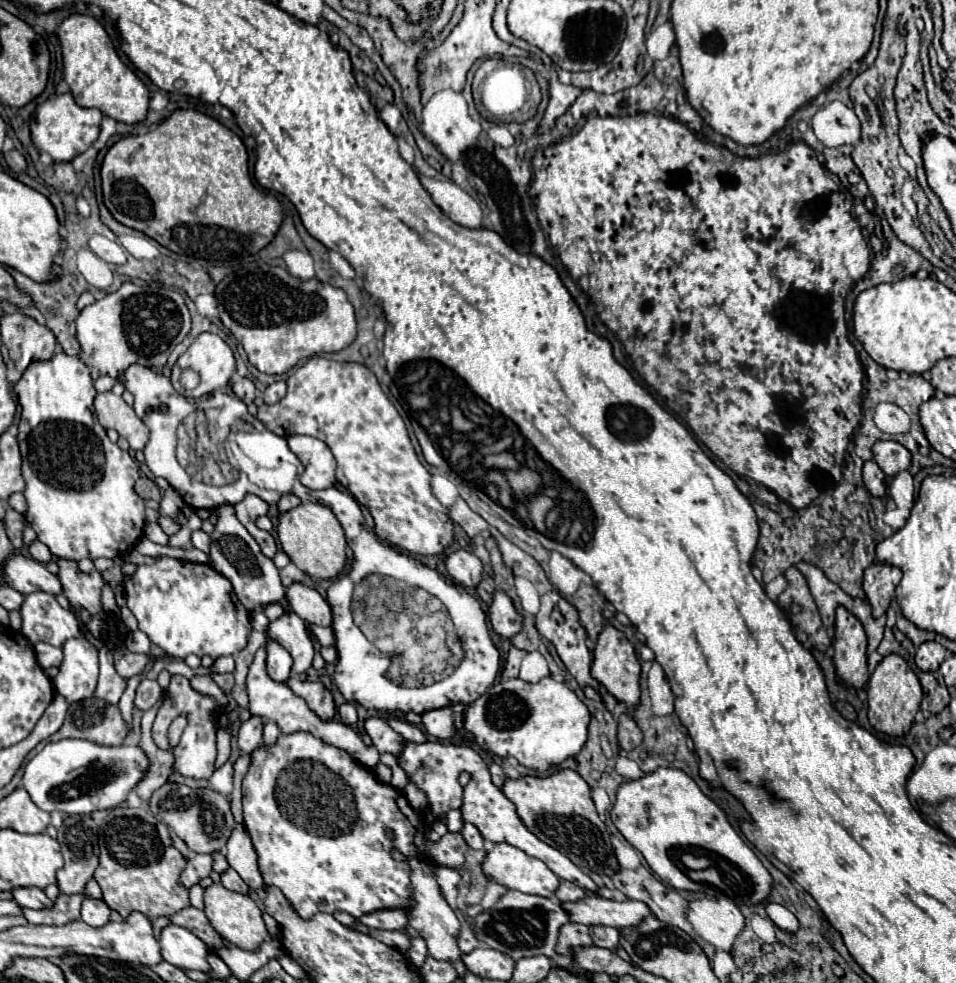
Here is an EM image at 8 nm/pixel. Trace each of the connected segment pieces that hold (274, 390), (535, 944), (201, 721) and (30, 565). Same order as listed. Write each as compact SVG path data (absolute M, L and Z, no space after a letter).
M276 381L266 387L264 391L264 403L278 403L286 395L286 381Z
M508 891L502 895L502 899L490 909L484 911L476 917L474 923L474 935L484 941L486 945L490 945L492 949L498 949L510 957L514 957L514 961L524 959L524 957L532 957L532 955L546 955L546 957L556 957L556 939L558 939L558 931L562 925L566 925L568 913L562 909L560 901L552 901L548 897L540 897L540 895L528 895L522 891Z
M174 675L170 681L170 701L164 701L164 705L160 707L156 721L152 725L152 739L160 749L168 749L168 727L170 723L180 717L186 715L188 725L182 733L182 739L178 743L178 747L174 749L174 759L176 759L176 771L184 777L192 777L192 779L208 779L214 771L214 761L216 761L216 729L214 729L214 721L218 717L218 703L212 697L204 697L200 693L196 693L188 679L182 675Z
M12 555L6 561L6 583L20 593L34 593L34 591L46 591L52 595L62 593L62 583L58 575L50 573L44 563L38 563L24 555Z

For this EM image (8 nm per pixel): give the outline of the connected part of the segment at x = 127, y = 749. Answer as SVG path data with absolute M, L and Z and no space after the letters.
M62 739L48 743L24 769L22 785L42 811L88 815L122 805L128 793L144 779L150 759L140 745L106 747L86 739Z

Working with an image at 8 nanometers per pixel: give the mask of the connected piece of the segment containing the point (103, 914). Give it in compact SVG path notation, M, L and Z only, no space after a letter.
M84 899L82 901L82 921L92 927L102 927L110 919L110 909L104 901L96 899Z

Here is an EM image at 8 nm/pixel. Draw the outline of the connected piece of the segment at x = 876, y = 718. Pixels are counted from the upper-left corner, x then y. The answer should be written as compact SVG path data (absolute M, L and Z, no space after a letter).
M886 655L874 673L868 679L868 719L870 725L886 733L890 737L898 737L910 731L910 725L914 723L914 715L920 709L922 701L922 687L916 677L916 673L908 667L908 663L900 655Z

